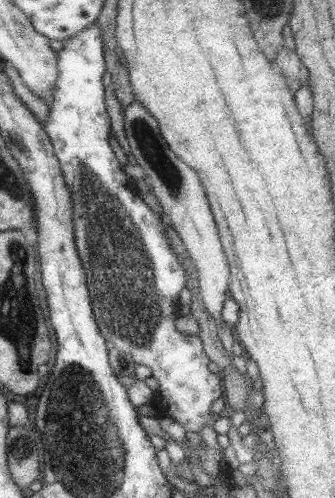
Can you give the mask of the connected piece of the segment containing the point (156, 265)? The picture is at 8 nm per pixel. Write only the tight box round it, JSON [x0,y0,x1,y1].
[43,22,223,434]

